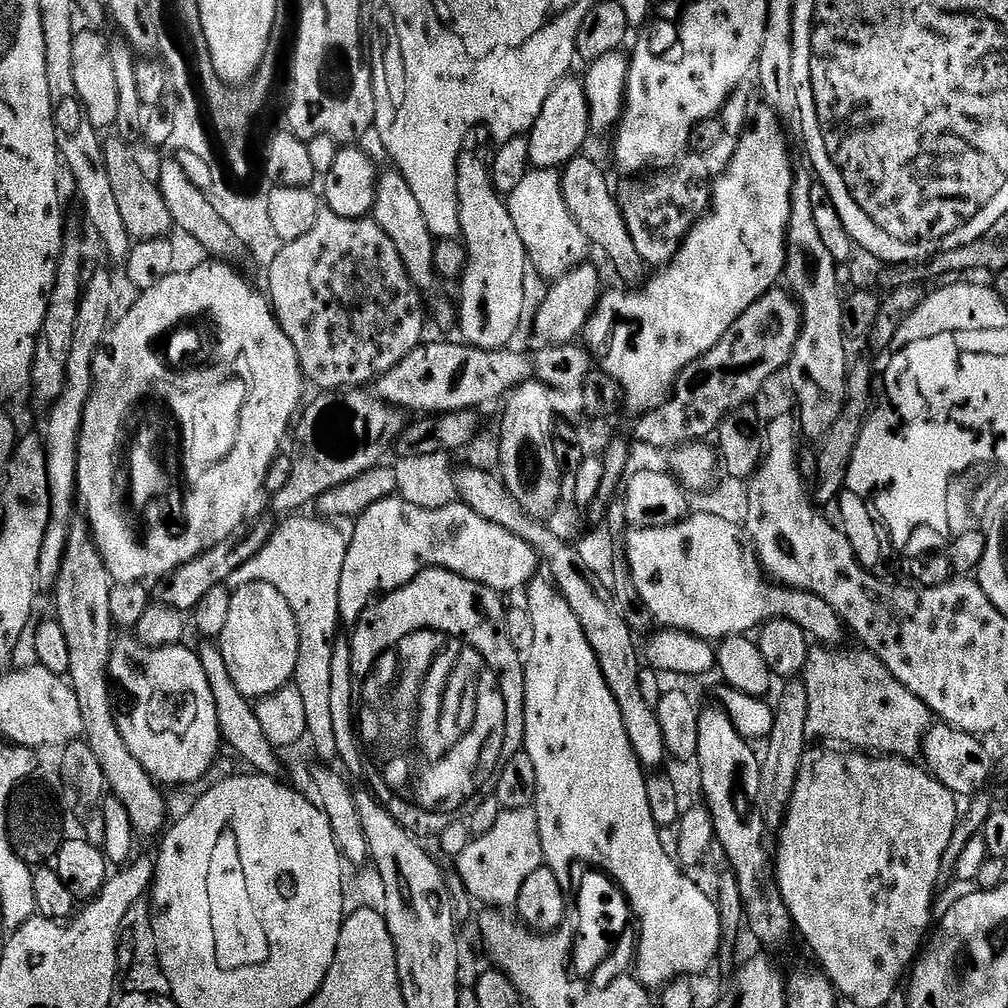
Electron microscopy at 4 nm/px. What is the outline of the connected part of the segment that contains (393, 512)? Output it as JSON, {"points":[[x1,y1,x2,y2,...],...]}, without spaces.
{"points":[[400,499,374,502,350,532,342,586,338,586,338,610,345,625,357,624,378,594,406,587,425,568,444,568,497,594,527,589,537,579,536,571,542,568,540,555,510,530,502,530,502,526,474,514,467,504,423,508]]}

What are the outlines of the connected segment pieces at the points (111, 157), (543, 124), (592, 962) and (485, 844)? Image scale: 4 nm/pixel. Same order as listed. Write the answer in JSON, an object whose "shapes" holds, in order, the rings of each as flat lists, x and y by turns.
{"shapes":[[[119,138,104,140,104,153,106,154,106,170,110,170,110,186,114,186,114,194,118,197,118,206,122,206,122,220,126,222,128,233,132,235,133,241,142,240,162,240,169,235,168,231,173,231,172,215,170,206,166,206,166,198,162,198,160,185,155,179,148,177,146,169,140,165,140,160,136,157,136,148]],[[565,78,546,98,546,106,542,106,542,114,534,122,532,131,527,137,530,146,531,167,563,169,576,156,585,151,584,143,588,140,588,132,592,128,588,94,579,79]],[[599,870,585,872,578,888,578,932,572,957,573,973,580,978,592,977,632,922,631,905,615,881]],[[535,807,501,811,490,834,475,837,466,850,455,857,454,864,461,882,474,899,488,904,484,906,492,910,511,909,518,902,518,894,522,894,526,878,544,864,544,838,538,830]]]}

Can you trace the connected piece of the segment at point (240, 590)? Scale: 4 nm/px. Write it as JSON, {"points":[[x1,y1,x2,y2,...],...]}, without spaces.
{"points":[[266,582,239,585,232,592,226,628,218,637,218,646,234,686,249,698,263,698,283,688,296,675,300,653,300,631,290,610,290,602]]}

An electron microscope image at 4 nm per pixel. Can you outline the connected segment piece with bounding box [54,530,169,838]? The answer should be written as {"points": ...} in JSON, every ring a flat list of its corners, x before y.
{"points":[[73,531,72,541,64,555,60,575,56,584,56,612,54,619,66,633,66,643,70,646,70,670,67,679,72,685,78,704,82,706,82,720,86,743,94,750,98,766,102,766,104,783,111,795,117,796,130,814,137,837,159,837,165,831,168,820,168,804,164,801,161,785,130,754,122,738,122,730,116,725,114,688,110,683,108,663,112,657,114,625,110,614,110,590,113,578,109,574,102,554,96,548,96,541,87,531]]}

